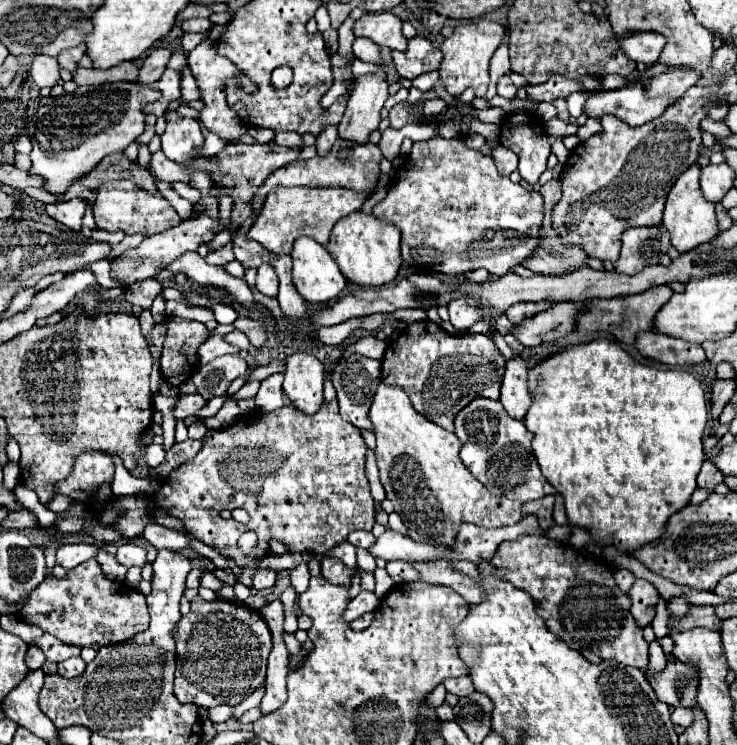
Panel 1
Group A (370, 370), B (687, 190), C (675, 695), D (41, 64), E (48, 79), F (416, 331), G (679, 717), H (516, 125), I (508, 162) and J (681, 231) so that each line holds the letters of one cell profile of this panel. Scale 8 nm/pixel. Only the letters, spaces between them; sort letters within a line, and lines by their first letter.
A
B J
C
D E
F
G
H
I

